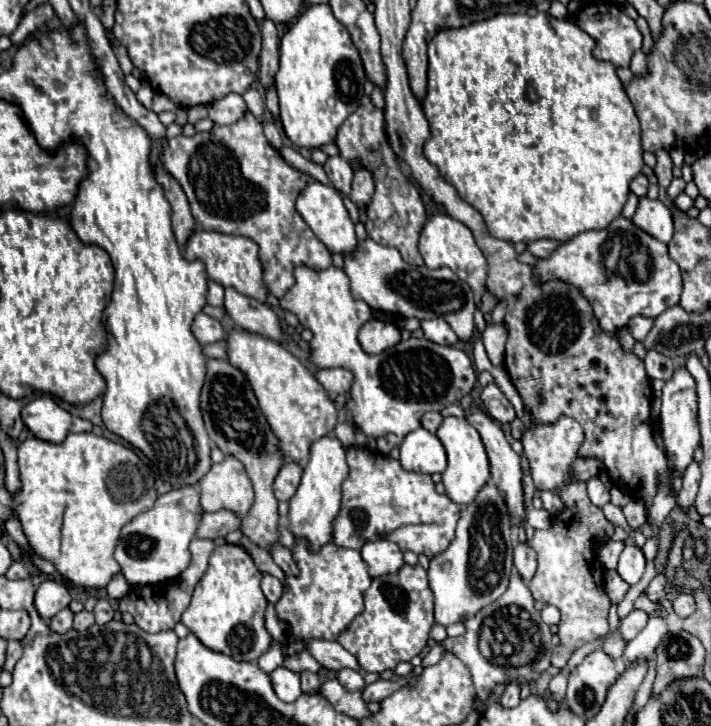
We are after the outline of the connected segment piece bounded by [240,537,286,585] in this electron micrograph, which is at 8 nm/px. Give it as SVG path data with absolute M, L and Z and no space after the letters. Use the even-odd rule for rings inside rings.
M242 537L242 541L240 541L240 545L244 547L244 549L248 549L248 553L252 555L252 559L254 559L254 563L256 563L256 567L262 571L262 573L268 573L268 575L274 575L274 577L278 577L284 585L286 585L286 577L284 577L284 571L272 561L272 555L268 553L268 551L264 551L264 549L260 549L260 547L256 547L256 545L252 545L246 537Z

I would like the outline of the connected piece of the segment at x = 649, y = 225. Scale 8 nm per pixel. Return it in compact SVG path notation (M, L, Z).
M640 197L638 209L632 217L632 221L646 231L648 235L668 243L674 235L674 225L672 225L672 213L670 209L658 201L658 199L648 199L648 197Z

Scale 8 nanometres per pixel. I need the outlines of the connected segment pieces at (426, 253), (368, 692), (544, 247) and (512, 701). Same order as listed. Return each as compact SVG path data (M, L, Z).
M436 213L436 215L430 215L420 231L420 241L418 241L418 251L426 263L426 267L430 269L438 269L438 267L450 267L462 281L468 281L472 291L474 291L474 301L476 301L476 329L482 333L484 327L486 327L486 321L482 317L482 311L480 311L480 299L486 291L486 259L480 251L480 247L476 245L474 237L472 237L472 231L460 223L458 219L446 215L446 213Z
M378 679L376 683L364 687L362 697L364 697L366 703L368 703L368 701L382 701L384 697L392 695L398 687L402 687L404 683L406 683L404 679L400 679L400 681L384 681L384 679Z
M540 239L540 241L532 241L528 245L528 251L534 255L534 257L548 257L560 243L558 241L550 241L550 239Z
M512 681L506 685L506 689L500 697L500 703L504 707L516 707L520 703L520 683L518 681Z

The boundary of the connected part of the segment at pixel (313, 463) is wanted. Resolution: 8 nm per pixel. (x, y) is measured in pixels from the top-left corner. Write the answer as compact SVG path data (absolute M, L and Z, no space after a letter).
M322 437L320 441L312 443L310 459L304 467L304 475L300 481L298 491L290 499L290 531L294 537L302 537L308 541L308 549L318 553L326 543L332 541L332 523L340 511L340 485L348 477L346 465L346 449L338 439Z

